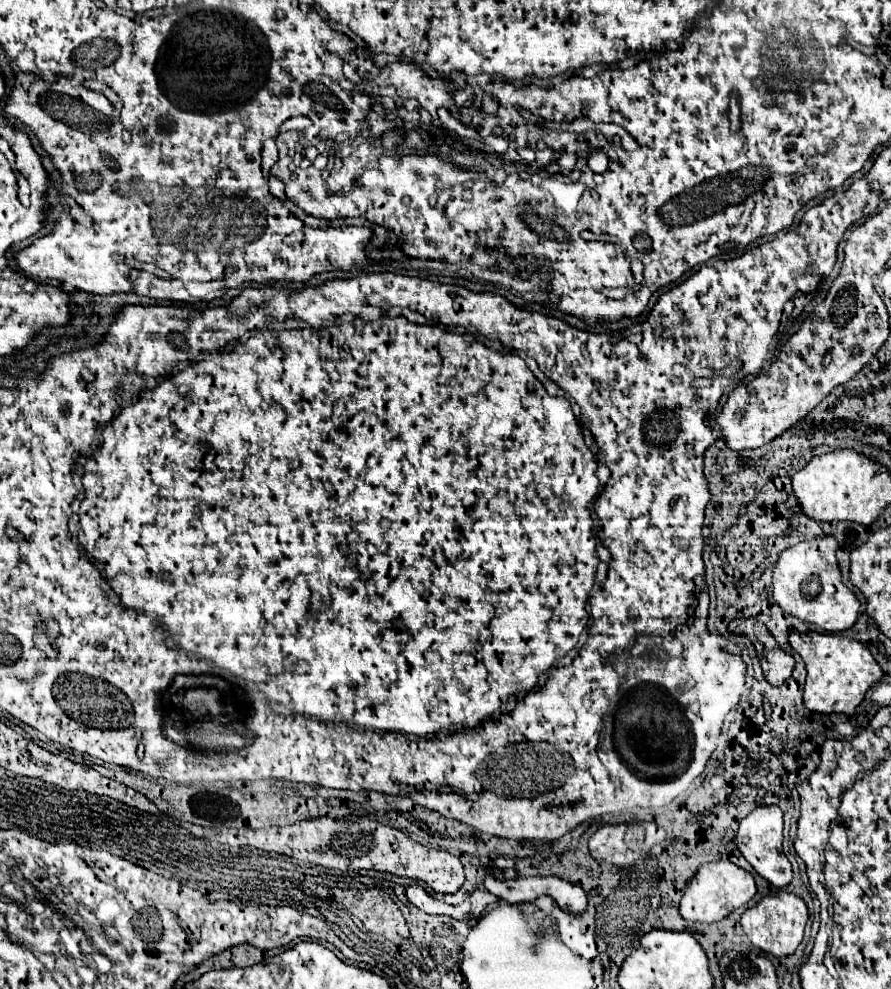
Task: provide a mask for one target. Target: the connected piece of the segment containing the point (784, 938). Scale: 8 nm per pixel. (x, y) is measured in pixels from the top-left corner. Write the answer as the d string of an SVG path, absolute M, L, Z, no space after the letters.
M781 890L777 894L763 896L759 900L759 904L755 904L753 908L747 908L741 916L741 926L755 948L769 952L773 956L789 956L795 952L795 948L803 940L803 930L805 930L807 918L809 918L809 914L807 914L805 902L799 896Z

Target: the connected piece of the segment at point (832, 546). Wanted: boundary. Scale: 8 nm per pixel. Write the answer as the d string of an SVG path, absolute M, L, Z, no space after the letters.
M831 536L801 542L799 546L785 550L773 570L773 598L781 610L827 632L849 630L859 616L859 600L841 582L835 552L837 540Z

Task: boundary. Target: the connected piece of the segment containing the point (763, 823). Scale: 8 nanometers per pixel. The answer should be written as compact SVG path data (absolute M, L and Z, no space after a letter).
M761 806L753 810L749 816L741 820L737 836L735 836L735 846L743 854L743 858L753 866L753 870L759 876L763 876L769 884L777 888L789 886L793 878L791 864L781 854L781 844L783 844L783 812L779 806Z

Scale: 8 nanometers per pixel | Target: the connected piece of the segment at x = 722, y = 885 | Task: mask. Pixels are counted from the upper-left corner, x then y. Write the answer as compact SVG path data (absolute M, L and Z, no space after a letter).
M709 862L703 864L697 874L687 882L681 904L679 904L679 914L683 920L695 924L695 922L719 922L725 916L729 916L733 910L745 906L751 898L755 896L755 880L749 872L743 868L731 864L731 862Z

